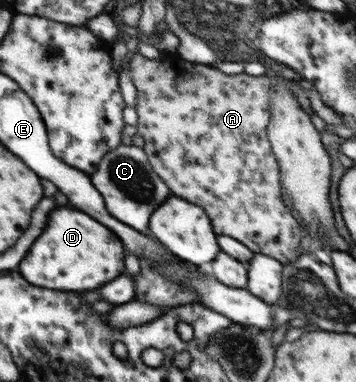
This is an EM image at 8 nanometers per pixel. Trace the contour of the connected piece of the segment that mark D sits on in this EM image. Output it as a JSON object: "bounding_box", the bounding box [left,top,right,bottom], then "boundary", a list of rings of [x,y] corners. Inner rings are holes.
{"bounding_box":[19,207,125,293],"boundary":[[[57,207],[49,213],[47,227],[31,245],[19,265],[19,271],[23,271],[23,278],[37,287],[82,293],[97,290],[107,281],[115,279],[125,269],[123,259],[125,247],[111,229],[79,209]]]}

